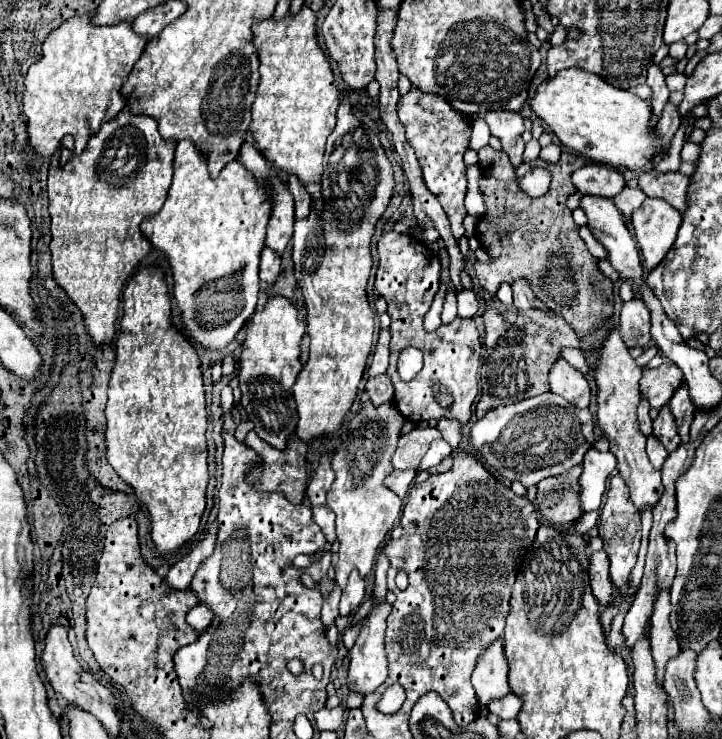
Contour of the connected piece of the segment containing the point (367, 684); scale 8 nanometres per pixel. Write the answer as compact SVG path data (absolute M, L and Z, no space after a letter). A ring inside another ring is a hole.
M373 598L373 606L371 612L365 616L361 632L357 636L355 646L349 650L349 658L351 658L351 666L349 666L349 676L347 676L347 686L349 690L361 692L361 694L371 694L375 688L379 688L385 680L387 680L387 654L385 654L385 620L391 612L391 604L389 602L377 602L377 598Z

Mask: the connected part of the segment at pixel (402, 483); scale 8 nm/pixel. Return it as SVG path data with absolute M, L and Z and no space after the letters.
M395 470L391 476L385 478L385 486L389 490L393 490L399 498L405 498L405 494L407 494L409 486L413 484L415 476L417 476L417 470L403 470L403 472Z

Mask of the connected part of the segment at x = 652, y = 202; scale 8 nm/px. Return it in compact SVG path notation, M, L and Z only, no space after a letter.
M647 198L643 202L643 206L633 212L635 238L639 242L639 248L641 248L643 258L645 258L645 266L649 270L653 270L671 250L671 246L677 238L677 230L681 226L681 220L683 220L683 214L679 210L675 210L671 204L667 204L665 200L659 200L659 198Z

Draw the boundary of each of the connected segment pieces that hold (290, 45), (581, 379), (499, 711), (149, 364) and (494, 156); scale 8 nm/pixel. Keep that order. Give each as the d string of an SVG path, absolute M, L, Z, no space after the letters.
M301 6L297 14L287 12L281 20L267 18L253 22L253 42L259 52L259 88L253 104L253 120L249 130L261 154L283 172L293 172L303 180L313 204L319 212L321 174L325 140L333 132L335 112L339 106L339 90L335 84L329 58L317 42L317 16L309 6Z
M559 360L555 368L551 370L549 384L551 384L551 392L569 400L569 404L577 408L589 406L589 400L591 400L589 382L585 380L585 376L579 370L575 370L565 360Z
M511 692L511 694L507 694L503 700L497 700L497 702L489 704L489 710L491 710L493 714L497 714L499 718L515 718L515 716L519 714L521 706L523 706L523 700L521 700L517 694Z
M143 266L127 282L123 292L123 318L115 344L115 366L109 378L107 416L107 460L117 474L135 490L151 514L151 538L161 552L179 548L199 530L209 484L207 466L207 410L201 360L195 346L173 326L165 270Z
M491 146L481 148L479 150L479 168L487 176L495 176L499 180L515 180L515 168L503 150L495 152Z

